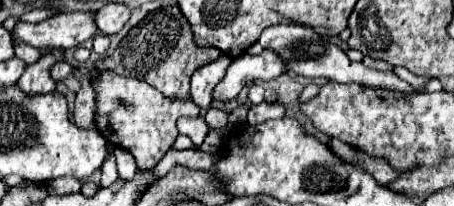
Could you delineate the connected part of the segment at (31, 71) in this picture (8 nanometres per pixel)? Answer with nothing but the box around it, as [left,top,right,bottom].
[17,53,63,95]

